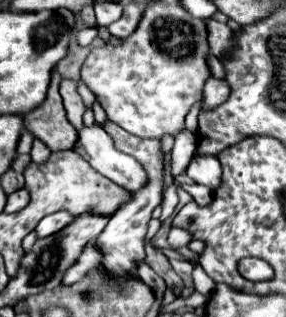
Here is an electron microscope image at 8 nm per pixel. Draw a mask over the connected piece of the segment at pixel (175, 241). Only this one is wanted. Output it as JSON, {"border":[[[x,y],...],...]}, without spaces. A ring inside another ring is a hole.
{"border":[[[173,227],[168,235],[168,242],[175,249],[187,245],[191,239],[192,235],[188,231],[177,227]]]}

